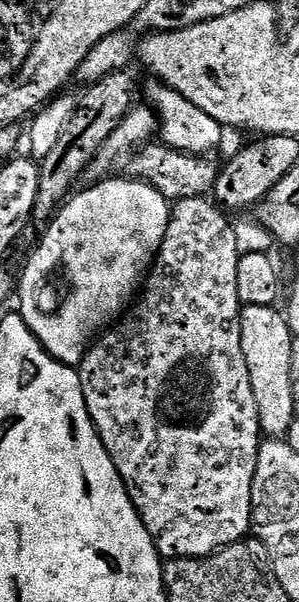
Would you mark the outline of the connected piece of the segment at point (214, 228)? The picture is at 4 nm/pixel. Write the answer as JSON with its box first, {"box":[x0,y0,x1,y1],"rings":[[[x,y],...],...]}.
{"box":[77,197,261,560],"rings":[[[210,197],[178,199],[170,207],[170,214],[168,231],[165,232],[158,253],[154,255],[153,265],[141,287],[141,297],[106,333],[96,337],[77,367],[87,411],[99,433],[99,439],[105,444],[139,518],[151,533],[151,539],[155,541],[160,555],[167,560],[204,558],[206,554],[213,554],[216,550],[248,537],[252,529],[253,476],[257,472],[257,456],[261,445],[257,400],[253,400],[253,384],[249,384],[249,368],[245,364],[245,352],[241,348],[241,303],[237,296],[237,264],[240,252],[232,219],[227,219],[230,217]]]}

